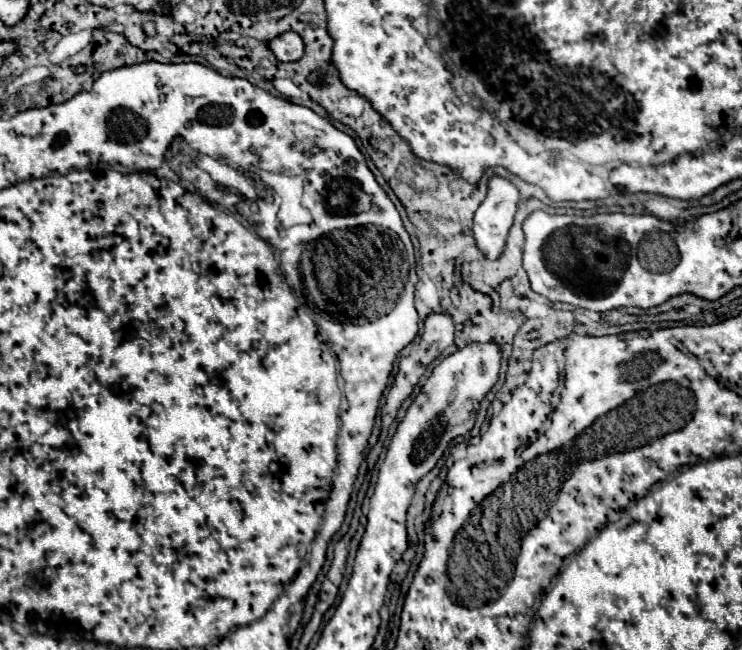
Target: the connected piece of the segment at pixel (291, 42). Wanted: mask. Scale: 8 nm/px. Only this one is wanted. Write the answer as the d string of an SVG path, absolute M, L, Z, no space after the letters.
M282 32L268 42L268 48L280 62L294 62L302 58L304 44L296 32Z

